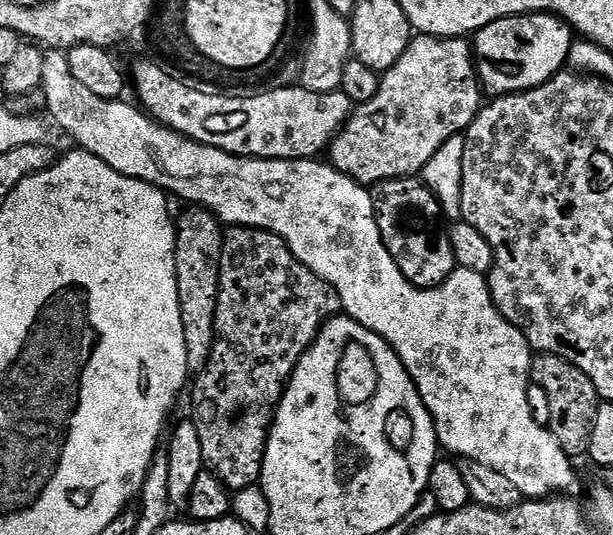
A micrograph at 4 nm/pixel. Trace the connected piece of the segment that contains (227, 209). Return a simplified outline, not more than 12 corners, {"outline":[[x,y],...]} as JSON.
{"outline":[[49,56],[56,125],[114,171],[277,233],[398,355],[445,454],[528,499],[573,458],[485,274],[418,289],[373,194],[200,145]]}

